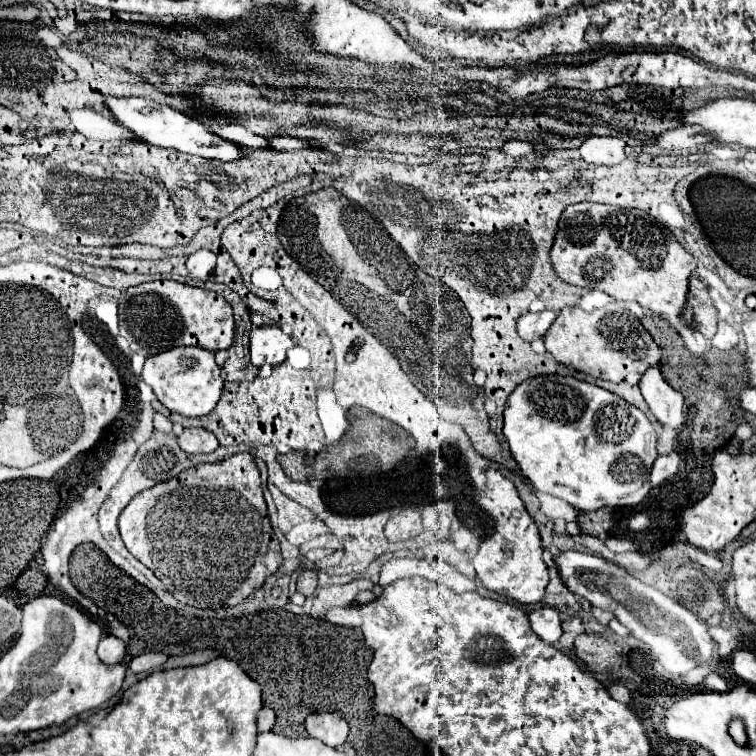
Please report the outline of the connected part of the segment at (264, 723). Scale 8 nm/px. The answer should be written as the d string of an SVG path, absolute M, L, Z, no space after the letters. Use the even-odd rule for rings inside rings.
M263 707L257 715L257 731L265 733L265 731L271 731L271 727L273 727L273 709Z

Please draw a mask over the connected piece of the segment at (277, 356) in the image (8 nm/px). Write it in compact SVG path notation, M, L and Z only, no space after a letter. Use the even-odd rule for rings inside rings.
M263 325L251 329L251 363L255 367L261 367L265 363L269 365L281 365L285 361L285 353L289 347L293 347L293 339L285 335L279 327Z

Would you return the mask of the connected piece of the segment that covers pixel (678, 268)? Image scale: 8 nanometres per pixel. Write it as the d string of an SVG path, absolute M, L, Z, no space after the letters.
M601 203L569 205L561 217L551 247L551 263L555 273L569 285L593 287L617 299L637 301L641 307L667 315L669 323L679 331L685 347L703 357L709 347L703 333L689 329L683 321L687 303L687 281L697 261L683 245L649 215L639 209L621 209Z

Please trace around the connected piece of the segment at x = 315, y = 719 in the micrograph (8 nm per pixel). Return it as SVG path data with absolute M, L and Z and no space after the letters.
M313 713L309 715L309 721L305 723L305 729L309 737L319 739L325 745L341 747L347 741L349 725L343 717L337 717L333 713Z

